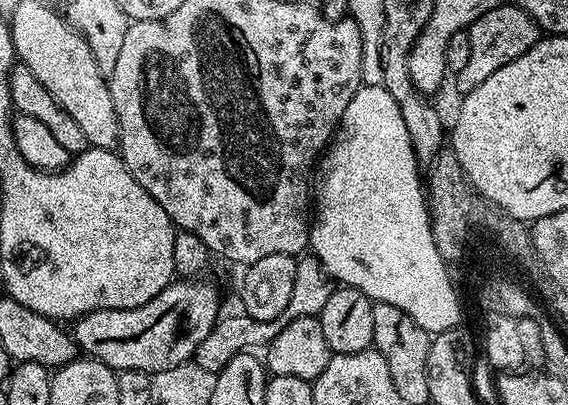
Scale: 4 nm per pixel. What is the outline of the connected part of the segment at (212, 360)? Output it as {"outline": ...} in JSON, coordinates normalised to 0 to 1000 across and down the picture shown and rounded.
{"outline":[[[553,630],[530,632],[521,649],[518,719],[511,719],[511,748],[504,748],[504,768],[496,768],[496,778],[474,793],[447,788],[421,770],[408,773],[403,783],[389,780],[380,805],[370,817],[370,827],[363,827],[356,847],[349,847],[342,894],[349,906],[382,923],[391,906],[398,906],[398,896],[405,896],[405,886],[412,886],[412,877],[463,864],[484,837],[489,817],[504,807],[504,798],[518,798],[518,788],[533,783],[562,785],[567,758],[574,758],[586,711],[588,689],[570,667],[560,637]]]}

